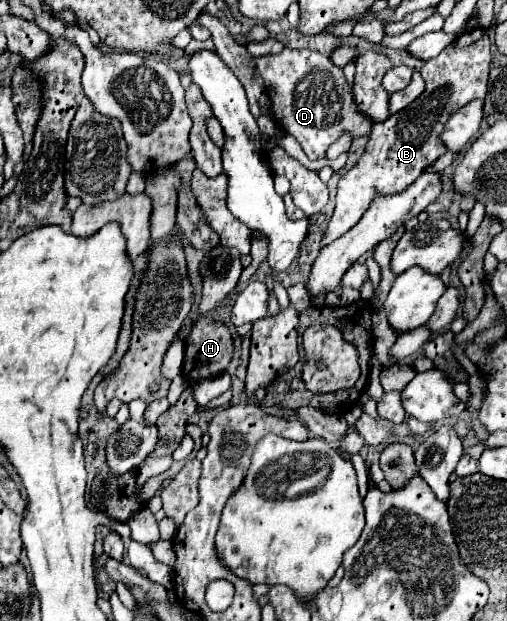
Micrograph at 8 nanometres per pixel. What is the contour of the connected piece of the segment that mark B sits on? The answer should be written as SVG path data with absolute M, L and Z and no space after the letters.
M476 28L472 34L458 36L450 46L446 46L440 52L440 56L424 64L422 74L426 80L424 94L402 112L390 116L384 122L374 124L364 156L352 170L348 170L340 178L334 214L324 230L322 246L328 246L338 236L346 234L352 226L356 226L376 194L388 196L404 192L438 156L446 152L440 146L438 138L440 130L456 110L460 110L474 98L486 96L488 68L490 68L490 40L486 30L480 28Z

